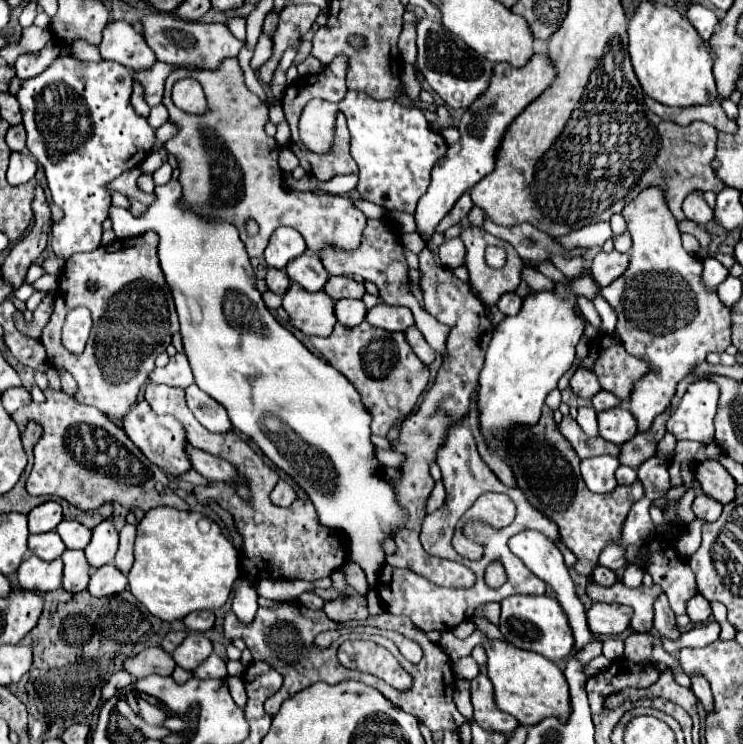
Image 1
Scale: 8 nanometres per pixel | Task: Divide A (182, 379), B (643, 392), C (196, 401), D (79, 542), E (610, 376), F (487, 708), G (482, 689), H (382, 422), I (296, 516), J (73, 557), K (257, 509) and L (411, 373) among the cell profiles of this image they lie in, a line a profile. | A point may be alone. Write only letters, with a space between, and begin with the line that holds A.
A
B
C
D
E
F G
H L
I K
J

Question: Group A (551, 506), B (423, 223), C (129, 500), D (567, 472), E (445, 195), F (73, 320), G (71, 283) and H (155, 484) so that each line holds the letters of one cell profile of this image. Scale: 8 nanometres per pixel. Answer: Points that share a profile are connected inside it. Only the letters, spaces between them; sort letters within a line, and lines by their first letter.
A D
B E
C H
F
G

